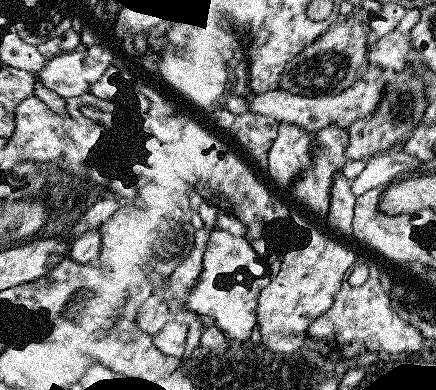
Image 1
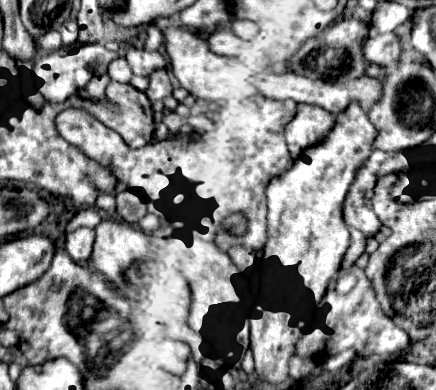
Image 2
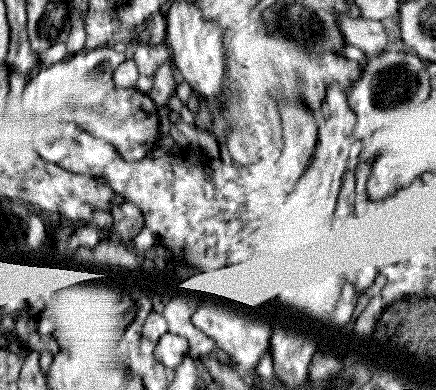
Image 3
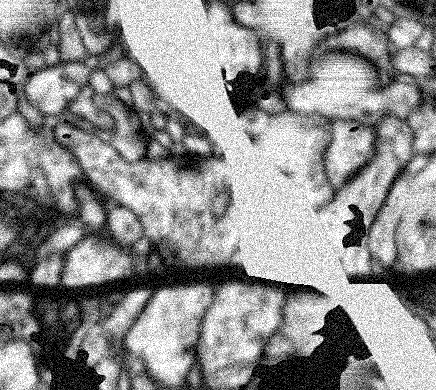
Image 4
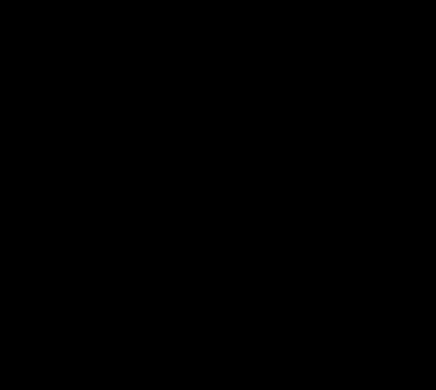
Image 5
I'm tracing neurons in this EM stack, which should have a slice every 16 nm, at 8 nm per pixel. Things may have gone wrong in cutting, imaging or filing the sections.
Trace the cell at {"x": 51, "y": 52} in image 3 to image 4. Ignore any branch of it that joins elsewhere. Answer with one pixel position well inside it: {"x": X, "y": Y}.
{"x": 34, "y": 63}

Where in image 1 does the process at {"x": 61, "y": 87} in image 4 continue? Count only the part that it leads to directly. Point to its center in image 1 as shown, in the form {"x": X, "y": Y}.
{"x": 71, "y": 71}

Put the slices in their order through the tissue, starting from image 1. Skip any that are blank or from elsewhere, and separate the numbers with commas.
1, 4, 2, 3

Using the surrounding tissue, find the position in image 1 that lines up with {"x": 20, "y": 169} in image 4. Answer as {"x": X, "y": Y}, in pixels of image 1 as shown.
{"x": 50, "y": 139}

